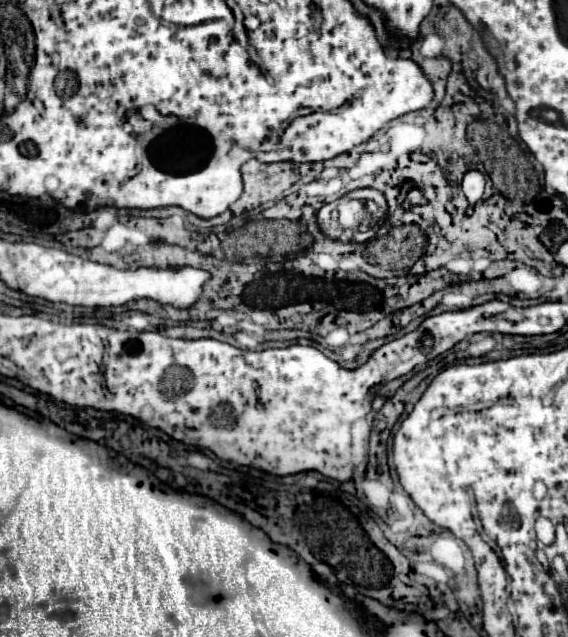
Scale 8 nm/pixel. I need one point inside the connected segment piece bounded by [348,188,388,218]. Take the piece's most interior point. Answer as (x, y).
(367, 194)

